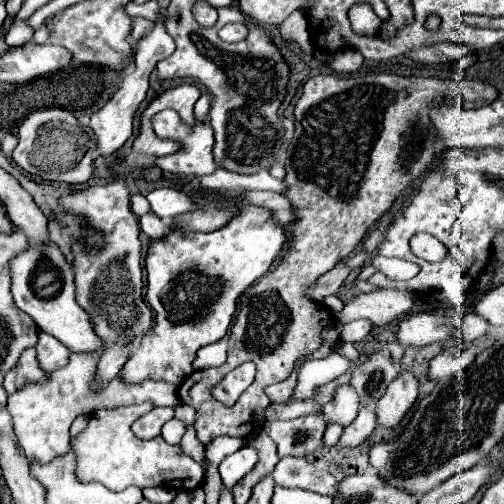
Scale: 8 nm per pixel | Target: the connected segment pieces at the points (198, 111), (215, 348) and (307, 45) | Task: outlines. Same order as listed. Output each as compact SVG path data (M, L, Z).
M203 94L197 104L195 104L195 118L197 122L207 122L209 120L209 94Z
M227 338L201 348L193 361L193 371L221 366L225 362L225 354L227 354Z
M295 10L283 24L281 24L281 36L283 40L297 40L297 44L305 50L305 52L311 52L313 46L311 46L311 36L309 36L309 30L307 30L309 22L307 18L303 16L303 12Z

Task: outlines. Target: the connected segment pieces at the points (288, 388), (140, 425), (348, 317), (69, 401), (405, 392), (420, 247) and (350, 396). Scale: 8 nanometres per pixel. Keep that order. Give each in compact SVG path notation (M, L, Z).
M297 362L290 376L282 382L279 382L279 384L273 384L273 386L267 386L265 388L265 394L269 396L271 402L285 402L287 398L291 397L295 388L295 382L297 382L300 365L301 362Z
M169 406L163 408L153 408L151 414L141 416L132 425L131 429L134 434L144 440L157 437L161 433L161 428L165 422L169 422L173 418L175 410Z
M377 290L371 294L357 294L339 312L339 320L345 324L355 318L367 318L375 326L387 326L411 312L413 296L415 294L405 290Z
M101 352L95 354L71 354L69 364L51 372L49 378L41 384L31 382L21 390L11 394L7 402L7 410L13 418L15 436L29 458L35 458L43 464L51 462L57 456L65 456L71 450L71 434L69 428L73 420L81 414L91 414L99 408L115 408L125 404L139 404L145 400L161 406L161 388L159 382L143 380L141 384L123 384L119 378L107 382L105 388L93 388L93 378L97 374L97 362Z
M399 372L397 380L389 384L385 396L375 406L377 424L383 428L399 426L411 406L417 402L417 386L419 382L413 374Z
M427 233L415 234L410 240L410 248L417 257L428 262L437 262L445 256L445 246Z
M345 384L339 386L335 398L323 406L323 416L327 418L327 424L339 424L347 428L355 420L357 410L359 410L359 398L355 390L349 384Z

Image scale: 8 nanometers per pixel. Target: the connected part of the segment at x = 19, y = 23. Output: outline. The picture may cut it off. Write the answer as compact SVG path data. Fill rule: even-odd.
M15 18L11 24L11 30L5 36L5 42L9 46L23 46L33 38L33 32L35 30L29 26L29 20L17 20Z

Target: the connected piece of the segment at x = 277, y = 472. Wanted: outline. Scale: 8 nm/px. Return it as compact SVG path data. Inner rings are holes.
M285 456L273 470L275 484L283 488L303 488L323 496L335 496L337 492L337 478L329 472L317 470L307 458Z

